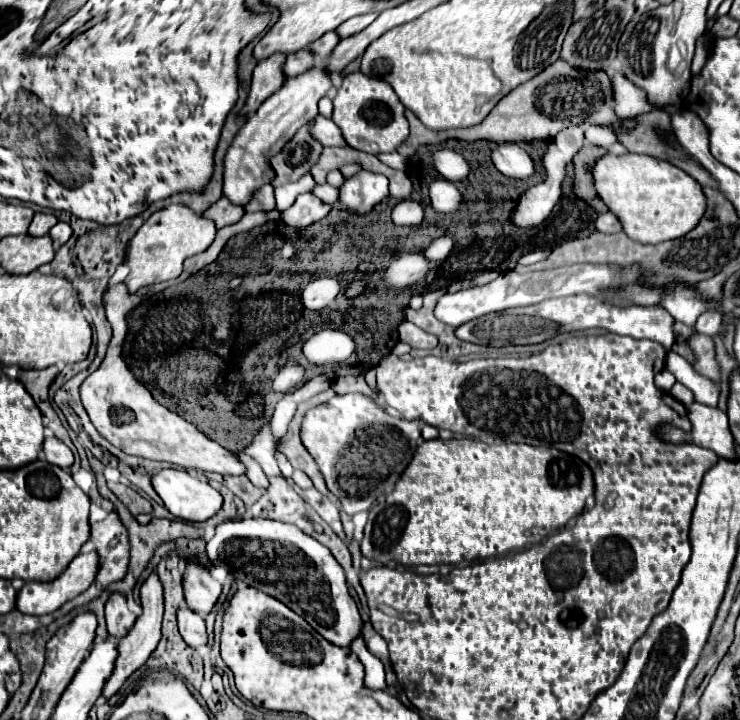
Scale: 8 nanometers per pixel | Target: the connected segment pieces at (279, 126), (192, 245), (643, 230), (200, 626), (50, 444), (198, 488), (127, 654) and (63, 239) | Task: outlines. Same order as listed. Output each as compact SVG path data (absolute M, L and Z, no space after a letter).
M310 68L308 72L288 78L284 86L272 94L258 110L244 122L244 126L234 136L232 144L226 150L224 156L224 188L222 194L236 202L238 206L246 206L250 198L254 198L254 192L272 182L274 170L270 166L270 158L278 154L284 144L296 134L300 126L304 126L308 120L312 120L318 114L318 100L326 94L326 90L332 86L332 80L322 68Z
M170 204L154 212L126 244L124 264L130 268L130 276L124 280L124 284L128 286L128 292L136 292L144 286L178 278L184 270L184 260L204 252L212 244L214 236L216 226L182 204Z
M630 152L622 156L604 154L602 158L596 160L596 166L592 168L592 180L594 180L594 190L598 198L620 220L624 234L630 240L636 240L640 244L658 244L664 240L680 238L688 234L704 214L706 200L704 200L700 184L694 178L690 178L686 172L678 170L676 166L664 160L656 160L650 156L642 156L642 154L630 154Z
M178 610L178 628L180 628L180 636L184 638L184 642L188 642L188 646L192 648L200 648L204 644L208 644L208 634L206 634L206 626L200 614L192 612L192 610Z
M56 436L44 440L44 456L46 456L48 462L52 462L56 466L62 466L62 468L72 466L72 462L74 462L74 456L72 456L70 448L62 440L58 440Z
M160 470L152 478L152 486L166 508L186 522L208 520L222 508L218 490L182 470Z
M152 574L140 588L140 598L142 598L142 616L136 620L136 624L132 626L132 630L128 632L128 636L124 636L116 650L118 650L118 658L114 662L114 670L112 670L112 676L108 678L108 682L104 682L104 690L102 690L102 696L104 698L110 698L118 692L118 688L124 684L124 680L134 672L138 670L146 660L148 656L154 652L154 648L158 646L158 640L160 640L160 624L162 624L162 612L164 612L164 600L162 600L162 584L158 580L156 574Z
M58 222L56 226L52 226L52 228L50 228L48 236L52 238L52 242L54 242L54 248L58 250L60 246L64 246L64 244L68 242L68 238L72 236L72 230L70 230L70 226L68 226L68 224L64 224L64 222Z

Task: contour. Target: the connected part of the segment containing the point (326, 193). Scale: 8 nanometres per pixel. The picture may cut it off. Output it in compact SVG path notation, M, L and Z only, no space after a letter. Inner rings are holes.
M322 184L322 186L314 186L312 190L322 202L326 204L334 204L338 198L340 198L340 188L334 188L330 184Z

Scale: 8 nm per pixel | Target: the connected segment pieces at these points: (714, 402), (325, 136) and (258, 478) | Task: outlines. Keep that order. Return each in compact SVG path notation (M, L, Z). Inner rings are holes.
M670 354L666 358L666 368L676 376L680 384L684 384L694 394L694 402L706 404L706 406L718 406L720 398L720 384L698 374L694 368L688 366L688 362L682 356Z
M316 116L316 124L310 128L312 136L322 142L324 146L348 146L342 138L342 132L340 128L328 120L328 118L322 118L322 116Z
M238 452L236 454L238 458L240 458L240 462L244 464L244 468L246 468L246 478L254 484L254 486L258 486L258 488L268 488L268 478L266 478L266 474L264 474L264 470L260 468L260 464L256 462L256 460L252 460L250 456L246 456L244 452Z

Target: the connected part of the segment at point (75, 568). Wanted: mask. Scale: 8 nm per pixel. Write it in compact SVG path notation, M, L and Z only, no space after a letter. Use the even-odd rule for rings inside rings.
M96 550L78 554L70 566L52 582L26 582L16 600L16 608L24 614L50 614L64 602L70 602L94 582L100 562Z

